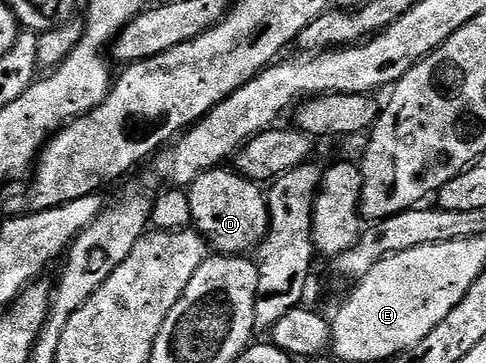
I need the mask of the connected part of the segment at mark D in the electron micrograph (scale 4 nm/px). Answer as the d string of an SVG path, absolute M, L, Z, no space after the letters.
M218 167L202 171L186 188L186 193L194 230L203 236L212 252L246 256L258 248L268 232L267 202L260 184L244 179L234 170Z

